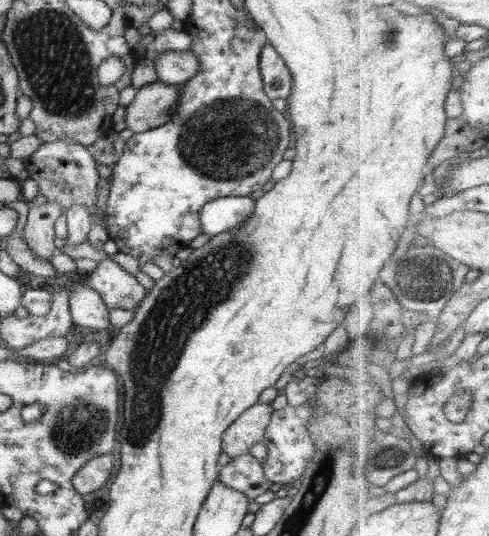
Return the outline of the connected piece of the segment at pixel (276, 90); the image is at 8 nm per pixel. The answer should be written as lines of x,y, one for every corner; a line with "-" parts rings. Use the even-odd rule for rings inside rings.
270,43
260,51
259,69
266,96
287,99
292,92
292,74

